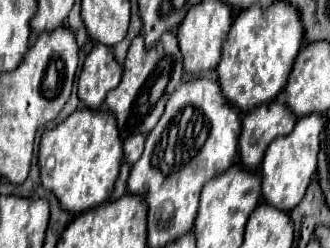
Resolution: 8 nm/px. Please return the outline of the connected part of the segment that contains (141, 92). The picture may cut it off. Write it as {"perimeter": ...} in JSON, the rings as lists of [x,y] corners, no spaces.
{"perimeter":[[[173,32],[163,34],[151,50],[145,50],[143,36],[137,36],[127,52],[123,64],[123,78],[119,86],[111,90],[105,98],[105,106],[117,116],[121,138],[127,138],[131,134],[149,134],[153,126],[159,122],[167,98],[181,84],[181,78],[183,78],[183,60]]]}

